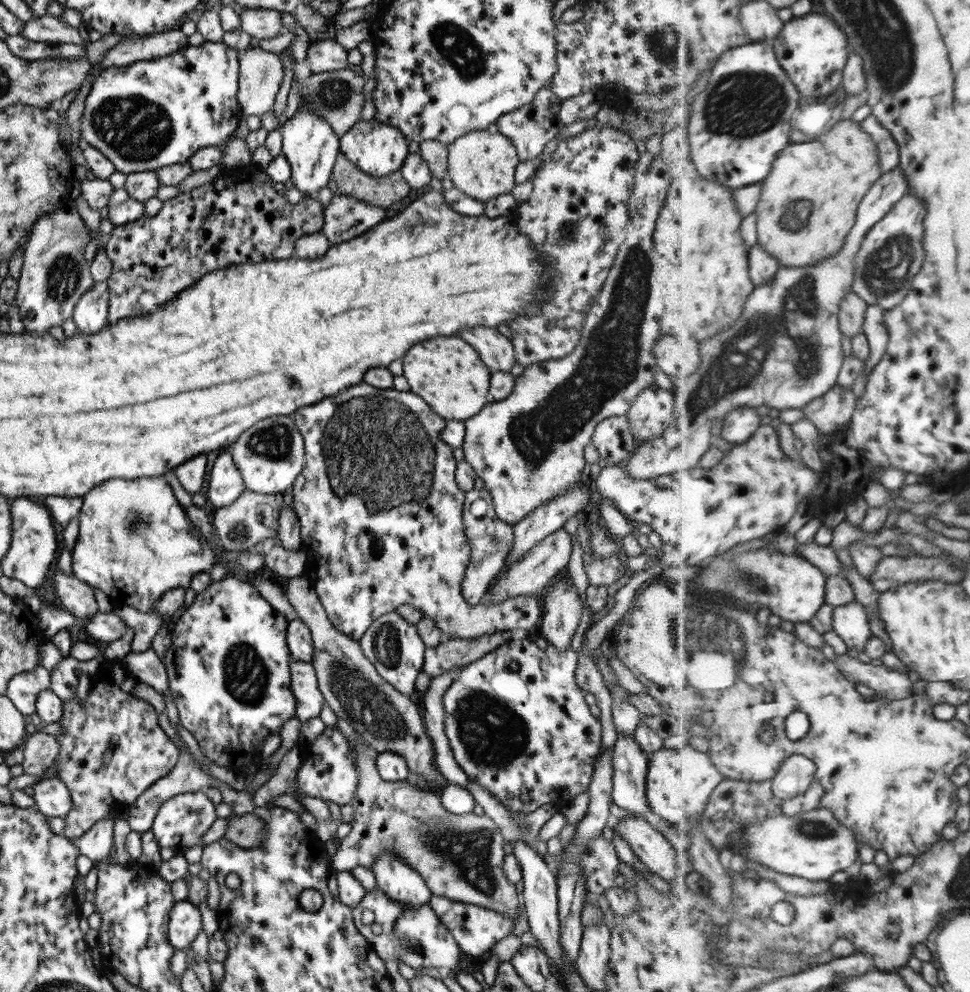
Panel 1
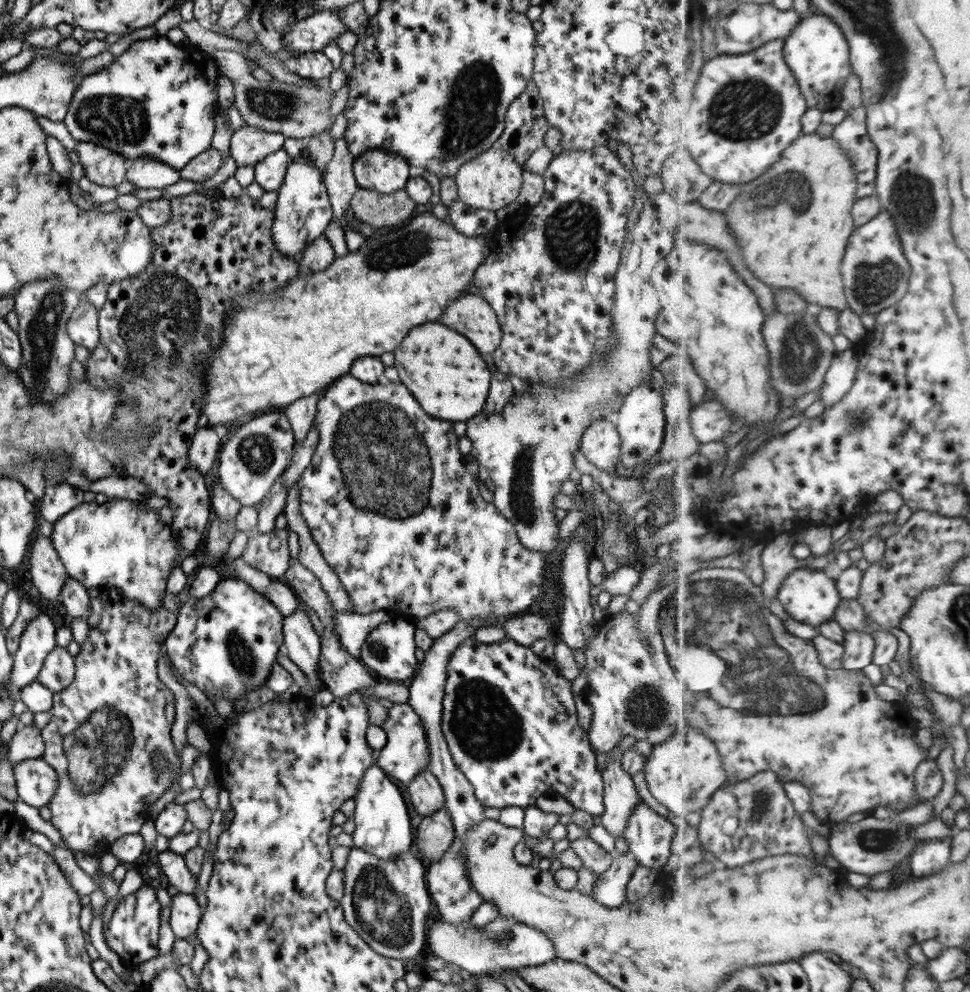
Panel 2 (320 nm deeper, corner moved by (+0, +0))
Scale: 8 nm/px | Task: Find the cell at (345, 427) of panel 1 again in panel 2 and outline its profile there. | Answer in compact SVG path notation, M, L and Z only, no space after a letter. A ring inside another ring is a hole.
M348 375L339 377L329 384L319 397L316 407L313 427L317 427L318 442L310 463L297 481L300 515L307 525L313 542L319 547L327 566L330 566L330 569L335 572L341 582L341 588L345 590L345 594L349 595L352 602L350 612L369 614L375 611L385 611L394 619L414 621L439 610L452 608L457 613L458 620L478 618L497 623L507 617L514 617L520 612L526 612L533 602L537 602L546 578L544 554L525 548L525 545L522 545L516 537L513 525L494 507L493 503L485 502L481 498L477 491L477 481L465 469L465 457L457 450L459 437L453 433L450 421L427 416L415 402L415 398L409 394L409 390L399 382L389 383L383 380L382 383L367 384Z

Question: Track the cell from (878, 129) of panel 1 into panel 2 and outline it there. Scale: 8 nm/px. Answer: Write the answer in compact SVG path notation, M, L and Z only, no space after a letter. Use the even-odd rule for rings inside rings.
M864 106L853 109L844 121L836 125L834 137L846 150L857 175L857 198L876 192L878 148L868 131L868 113Z

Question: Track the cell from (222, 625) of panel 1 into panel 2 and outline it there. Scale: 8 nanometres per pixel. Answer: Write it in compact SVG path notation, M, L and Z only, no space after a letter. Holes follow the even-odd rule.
M235 577L220 579L220 582L217 582L215 589L203 598L196 599L192 596L184 596L179 611L176 612L174 627L163 641L163 650L170 659L170 664L175 668L176 672L185 680L188 680L193 686L202 690L207 698L209 697L209 694L213 694L213 696L219 696L233 702L234 700L241 698L241 695L245 695L250 690L255 690L255 688L264 686L264 680L267 678L273 664L275 664L275 653L278 651L279 645L282 644L282 614L273 606L273 604L271 604L270 600L267 600L266 596L254 592L243 581L244 580Z

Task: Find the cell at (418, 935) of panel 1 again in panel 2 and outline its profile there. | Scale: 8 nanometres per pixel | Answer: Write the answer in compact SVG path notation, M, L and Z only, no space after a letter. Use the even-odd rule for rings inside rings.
M353 846L349 847L349 856L345 858L345 866L342 869L343 892L339 903L345 923L377 954L412 963L425 950L427 942L425 922L429 918L429 906L431 906L425 880L427 869L409 852L387 862L387 860L377 860L369 852L359 849Z

